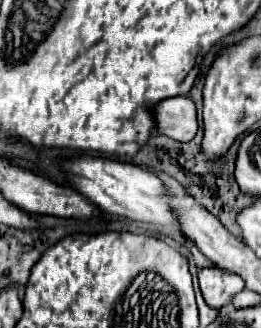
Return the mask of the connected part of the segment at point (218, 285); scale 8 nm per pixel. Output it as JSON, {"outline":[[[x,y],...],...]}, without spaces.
{"outline":[[[202,268],[198,272],[202,296],[208,306],[224,310],[226,304],[230,304],[232,296],[244,288],[244,280],[238,274],[226,272],[222,268]]]}

